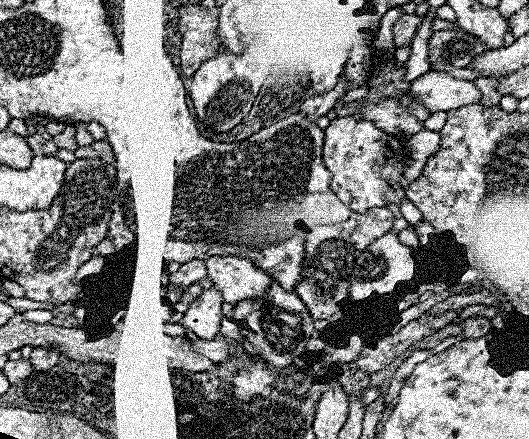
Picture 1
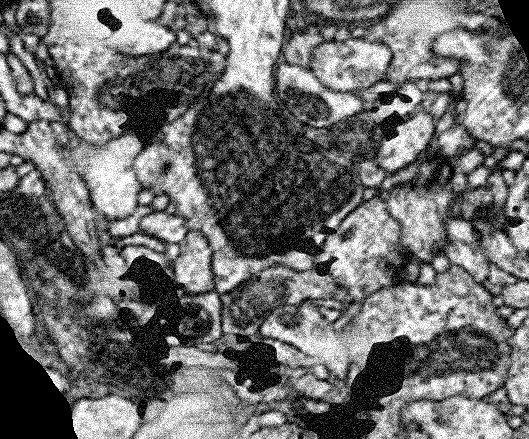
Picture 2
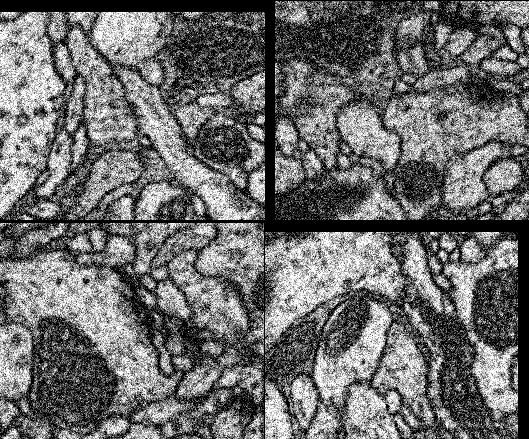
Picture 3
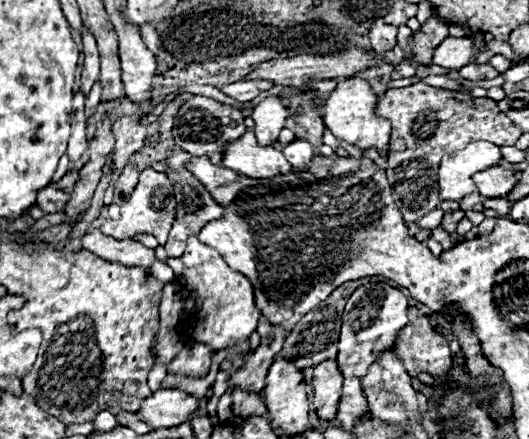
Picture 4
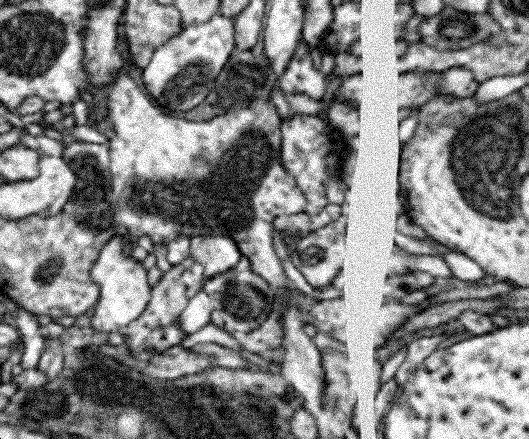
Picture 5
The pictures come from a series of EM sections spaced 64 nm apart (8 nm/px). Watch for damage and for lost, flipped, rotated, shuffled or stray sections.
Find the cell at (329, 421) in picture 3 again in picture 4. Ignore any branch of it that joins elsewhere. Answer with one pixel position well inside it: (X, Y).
(354, 406)

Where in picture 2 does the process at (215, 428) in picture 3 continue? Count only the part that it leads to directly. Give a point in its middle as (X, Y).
(468, 160)

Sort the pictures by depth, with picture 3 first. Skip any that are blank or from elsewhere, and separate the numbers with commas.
3, 5, 4, 1, 2

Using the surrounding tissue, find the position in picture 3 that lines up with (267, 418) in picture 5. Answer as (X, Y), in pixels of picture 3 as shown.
(174, 59)

